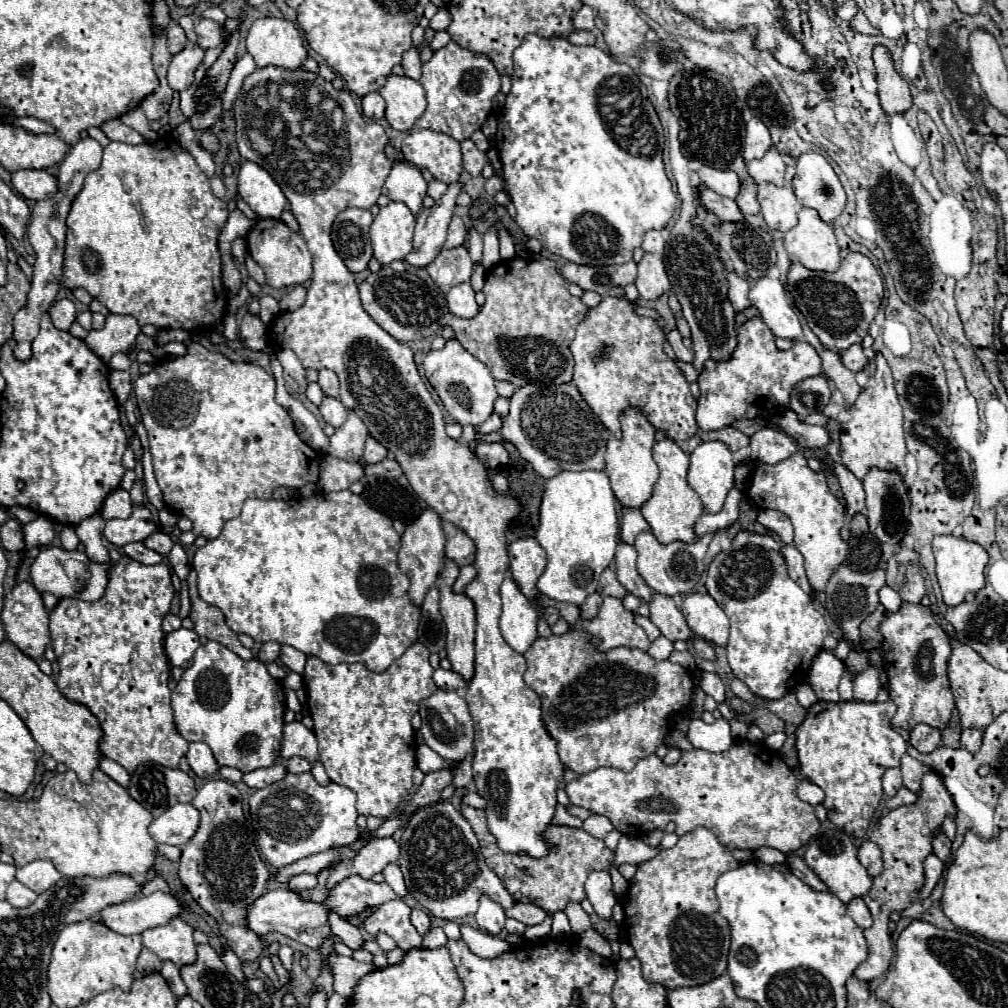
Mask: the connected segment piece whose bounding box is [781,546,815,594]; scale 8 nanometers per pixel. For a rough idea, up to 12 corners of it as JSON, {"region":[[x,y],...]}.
{"region":[[783,546],[789,576],[807,592],[811,588],[803,556],[795,546]]}

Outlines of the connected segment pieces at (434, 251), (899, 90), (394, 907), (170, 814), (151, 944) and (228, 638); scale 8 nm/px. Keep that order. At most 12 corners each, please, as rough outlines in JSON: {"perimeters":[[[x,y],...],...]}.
{"perimeters":[[[461,182],[417,216],[411,266],[427,266],[441,252]],[[873,50],[879,98],[889,116],[911,108],[909,84],[889,50]],[[395,898],[379,906],[363,928],[397,940],[401,950],[419,948],[411,908]],[[175,804],[155,818],[157,844],[185,846],[199,828],[199,810]],[[181,918],[149,928],[147,950],[177,968],[197,960],[193,928]],[[189,572],[189,596],[195,632],[215,640],[243,660],[253,652],[225,624],[219,608],[197,592],[197,572]]]}

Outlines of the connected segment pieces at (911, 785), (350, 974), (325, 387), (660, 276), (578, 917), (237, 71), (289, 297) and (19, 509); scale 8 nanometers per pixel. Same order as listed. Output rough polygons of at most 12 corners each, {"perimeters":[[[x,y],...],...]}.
{"perimeters":[[[909,754],[901,758],[903,786],[917,792],[923,766]],[[329,954],[333,990],[351,998],[359,978],[375,968],[341,954]],[[319,370],[317,384],[325,396],[339,398],[339,380],[333,370]],[[655,254],[639,262],[635,286],[645,300],[671,288],[665,264]],[[579,902],[567,904],[573,932],[585,932],[591,926],[589,916]],[[245,54],[233,68],[223,94],[223,110],[237,98],[243,80],[255,72],[255,60]],[[295,286],[279,302],[281,312],[293,312],[305,302],[307,290]],[[23,506],[9,508],[23,524],[33,522],[37,512]]]}

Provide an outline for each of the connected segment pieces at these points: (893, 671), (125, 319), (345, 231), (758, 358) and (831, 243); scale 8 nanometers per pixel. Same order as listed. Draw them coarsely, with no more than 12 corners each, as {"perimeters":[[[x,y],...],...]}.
{"perimeters":[[[931,608],[881,624],[893,726],[943,730],[949,636]],[[109,314],[85,338],[109,364],[135,348],[141,326],[133,316]],[[347,208],[333,222],[333,246],[351,272],[373,258],[371,212]],[[761,318],[731,360],[705,362],[697,424],[721,430],[789,406],[821,374],[811,344],[777,350]],[[813,208],[785,232],[785,250],[809,270],[841,262],[833,228]]]}

